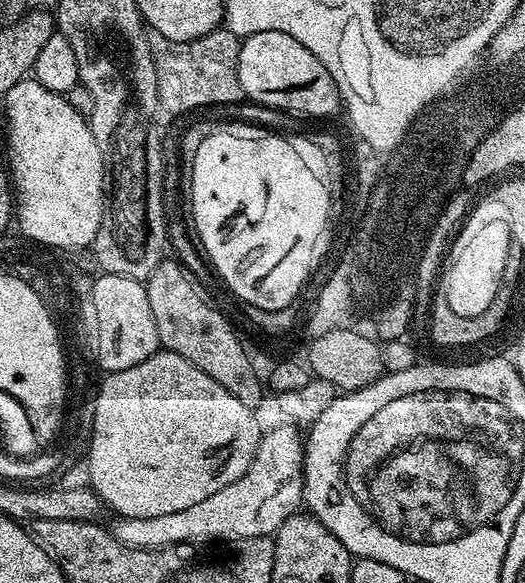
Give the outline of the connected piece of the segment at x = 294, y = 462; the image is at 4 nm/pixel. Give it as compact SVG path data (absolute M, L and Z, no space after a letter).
M281 422L276 428L271 428L262 433L257 446L257 454L245 474L237 478L225 490L217 490L205 502L197 502L189 506L189 510L177 510L177 514L160 514L158 518L126 518L116 519L113 525L115 537L125 546L130 548L169 548L172 546L188 546L194 540L223 540L222 542L235 540L251 540L254 536L271 536L278 532L290 516L296 515L304 503L303 498L303 450L304 437L299 436L300 430L294 423Z

